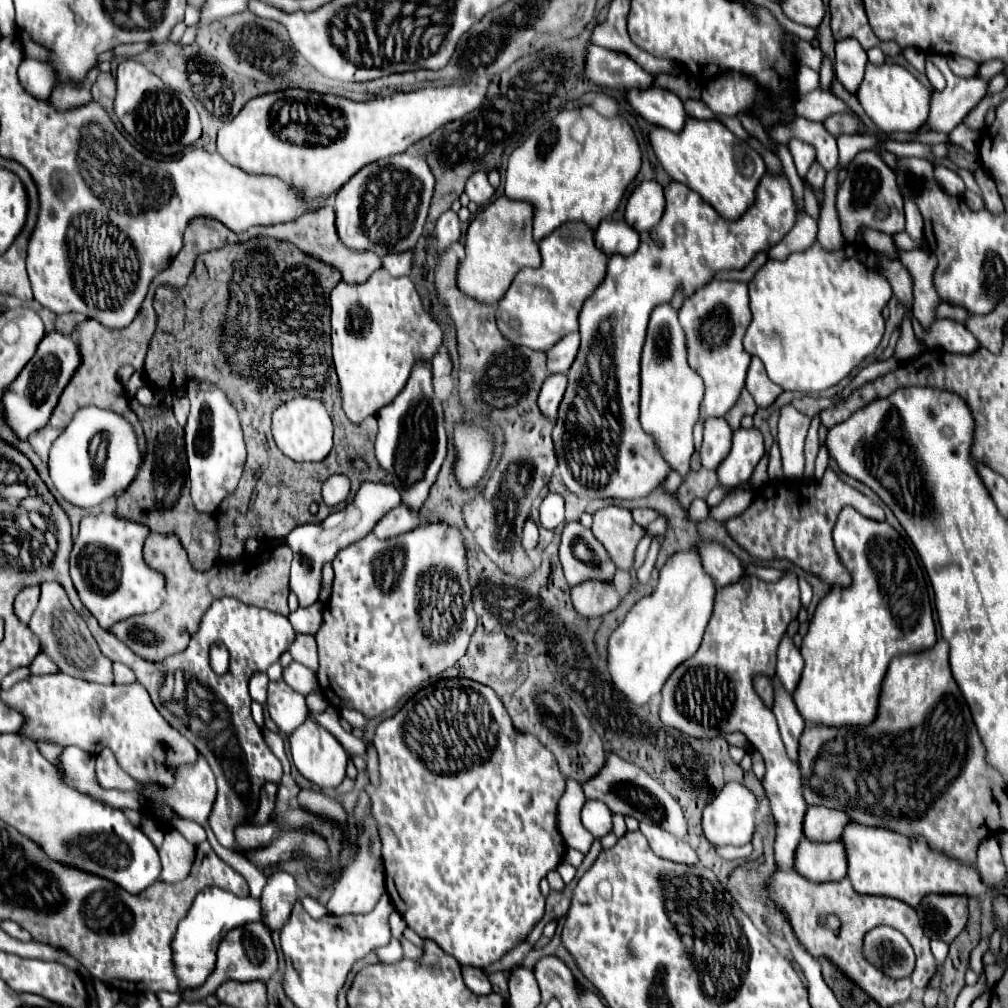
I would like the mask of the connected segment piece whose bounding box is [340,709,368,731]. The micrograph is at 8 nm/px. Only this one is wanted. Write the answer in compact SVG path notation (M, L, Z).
M342 709L340 715L341 717L344 717L352 727L358 727L358 729L366 731L366 723L368 723L368 719L364 719L364 715L360 715L360 711Z

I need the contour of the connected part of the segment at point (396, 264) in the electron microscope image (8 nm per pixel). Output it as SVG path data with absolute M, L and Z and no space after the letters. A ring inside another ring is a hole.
M412 251L406 253L390 253L382 259L382 269L386 269L392 277L402 277L410 273L410 265L412 265Z

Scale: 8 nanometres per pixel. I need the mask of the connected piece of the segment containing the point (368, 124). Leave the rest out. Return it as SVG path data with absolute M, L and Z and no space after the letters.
M450 85L438 89L418 89L412 93L396 93L390 97L358 103L338 95L322 95L304 89L286 89L250 99L244 109L218 131L218 153L224 161L254 175L272 175L304 193L304 199L328 199L356 171L378 159L404 153L418 139L428 137L452 119L462 119L486 99L486 87Z

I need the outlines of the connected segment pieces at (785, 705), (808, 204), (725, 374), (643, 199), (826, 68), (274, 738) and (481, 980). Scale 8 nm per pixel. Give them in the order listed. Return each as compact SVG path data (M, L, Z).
M774 675L774 677L770 677L770 681L776 687L776 705L772 707L772 711L778 719L778 727L780 727L786 751L788 751L790 759L796 761L798 759L798 737L804 729L804 719L800 717L792 697L786 693L780 679Z
M804 189L804 209L806 209L806 213L812 219L818 221L818 217L820 217L820 205L818 205L818 201L816 201L816 197L814 197L814 193L810 189Z
M710 281L708 285L700 287L696 293L684 299L680 309L680 323L686 331L688 339L688 359L690 365L702 375L706 393L700 405L700 419L694 425L694 453L690 461L692 471L700 471L700 445L702 445L702 429L706 417L722 417L726 411L736 403L746 371L750 365L750 355L744 351L742 337L752 321L752 311L748 303L748 285L740 281Z
M656 181L640 183L628 197L624 219L638 233L650 231L664 213L664 191Z
M824 55L824 57L822 57L822 67L820 67L820 87L822 87L822 89L828 89L832 77L834 77L834 65L832 65L830 57Z
M264 727L262 733L264 733L264 739L266 739L268 747L272 749L272 753L274 753L274 755L280 759L280 763L284 765L284 781L282 781L282 785L292 787L292 785L294 785L294 779L292 779L292 775L290 775L290 767L292 767L292 765L290 765L290 759L288 759L288 755L286 755L286 749L284 749L284 739L282 739L282 735L270 731L268 727Z
M462 967L462 975L464 975L464 983L478 995L484 995L488 991L492 991L492 985L486 977L486 973L482 969L476 967Z

